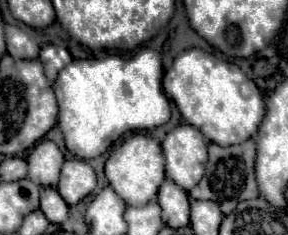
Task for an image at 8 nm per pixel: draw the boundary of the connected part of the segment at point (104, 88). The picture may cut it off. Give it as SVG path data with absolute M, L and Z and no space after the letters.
M143 47L131 59L123 59L119 55L109 55L105 59L75 59L59 71L53 89L59 103L59 129L63 131L67 149L79 159L103 155L127 131L155 129L171 119L171 105L163 91L163 59L157 51L147 47Z

